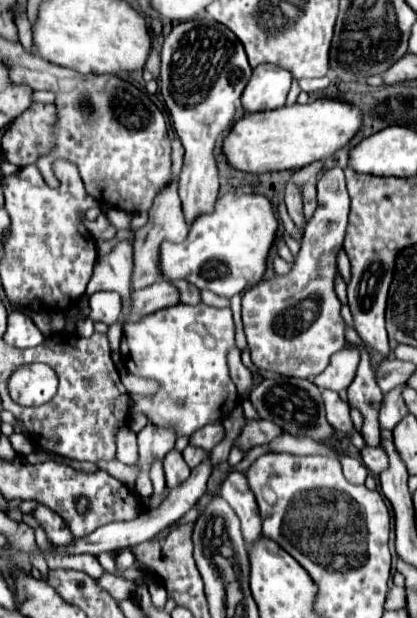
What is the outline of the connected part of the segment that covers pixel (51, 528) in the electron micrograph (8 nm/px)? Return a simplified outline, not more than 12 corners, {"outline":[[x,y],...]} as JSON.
{"outline":[[37,506],[31,516],[53,544],[73,540],[69,528],[55,512]]}

